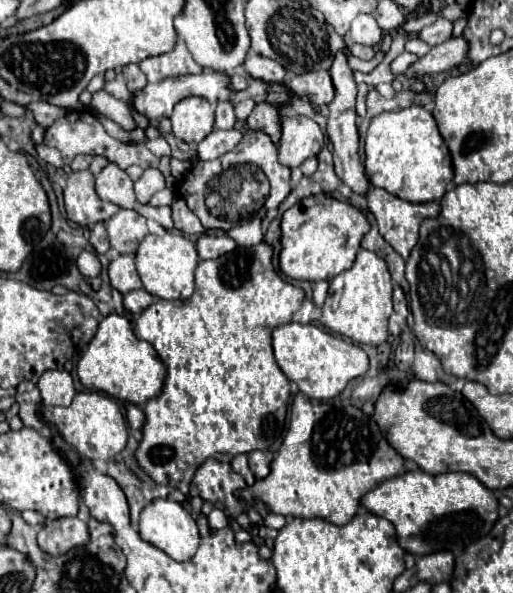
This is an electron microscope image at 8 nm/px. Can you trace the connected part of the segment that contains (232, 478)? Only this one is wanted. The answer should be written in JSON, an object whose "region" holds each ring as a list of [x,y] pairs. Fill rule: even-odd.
{"region":[[[215,459],[205,461],[193,481],[191,481],[191,491],[189,495],[199,495],[203,501],[209,503],[225,503],[231,515],[239,515],[239,513],[246,512],[251,524],[263,525],[262,516],[254,509],[254,507],[245,505],[243,501],[239,501],[233,491],[245,487],[245,481],[241,475],[231,471],[229,463],[219,463]]]}

